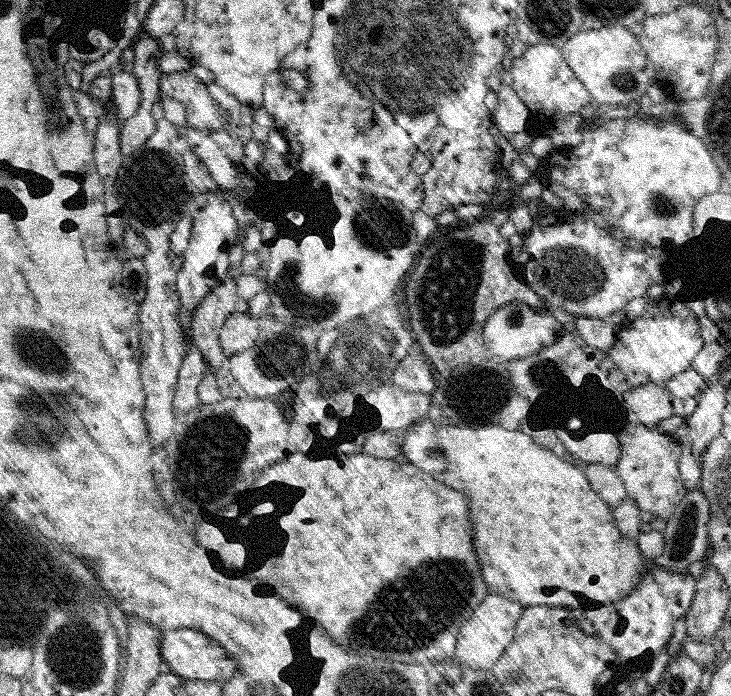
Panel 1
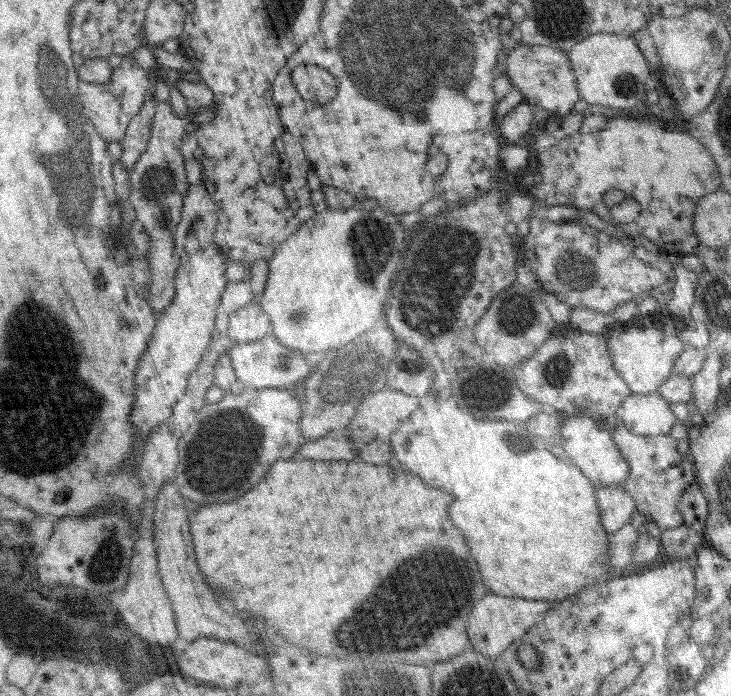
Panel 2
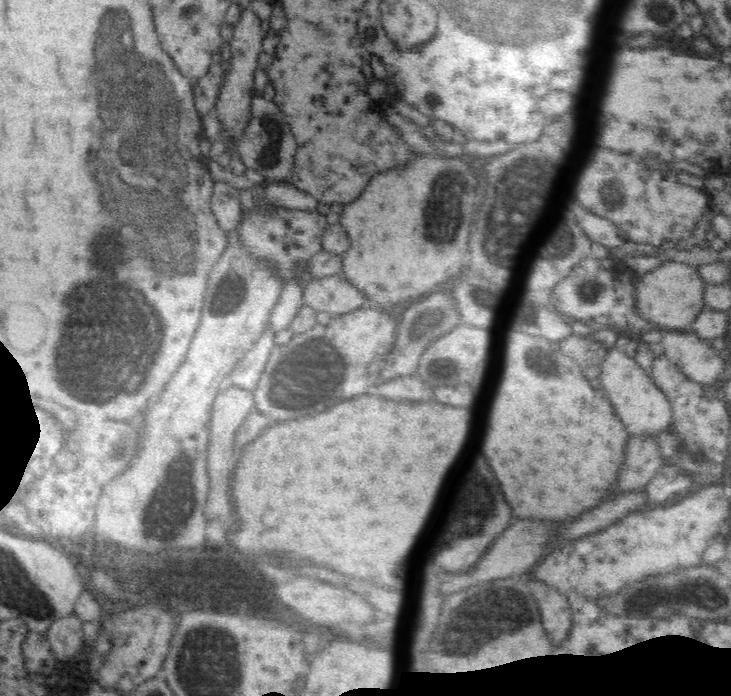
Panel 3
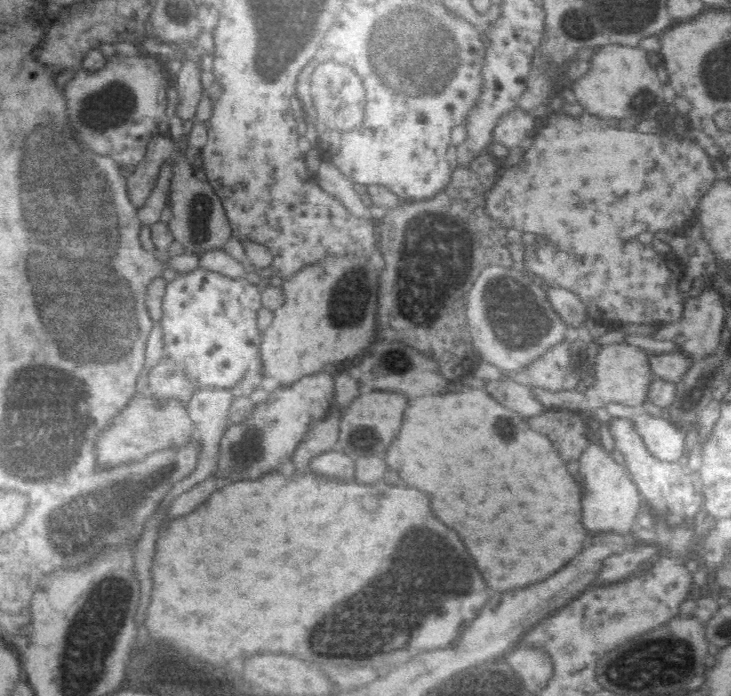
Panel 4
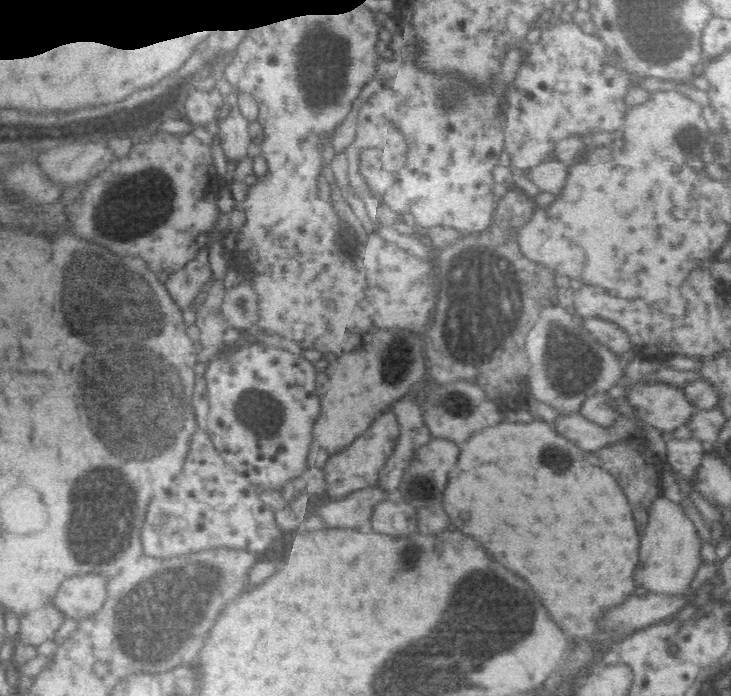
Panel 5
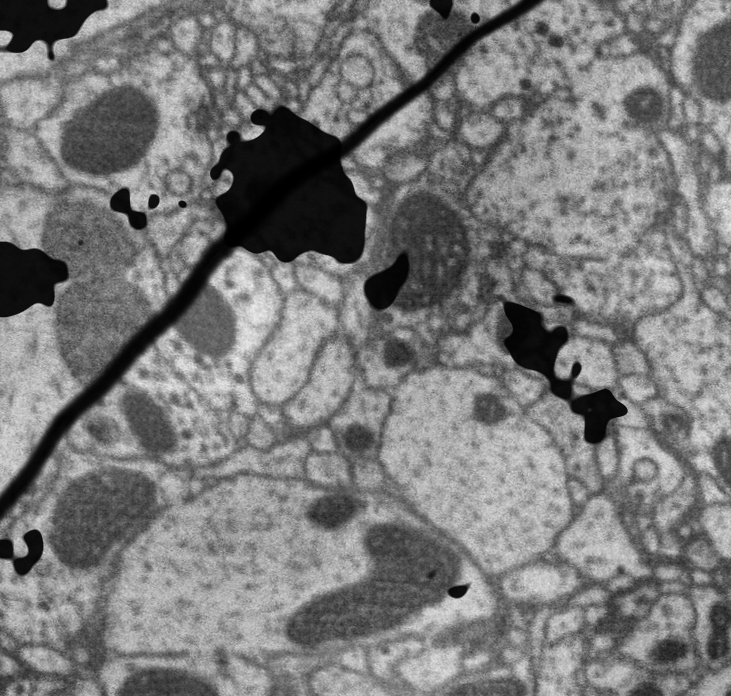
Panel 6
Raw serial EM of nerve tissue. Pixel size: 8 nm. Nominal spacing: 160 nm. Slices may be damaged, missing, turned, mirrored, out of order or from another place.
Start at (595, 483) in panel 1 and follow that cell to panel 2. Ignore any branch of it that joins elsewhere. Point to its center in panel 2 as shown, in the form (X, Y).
(616, 506)

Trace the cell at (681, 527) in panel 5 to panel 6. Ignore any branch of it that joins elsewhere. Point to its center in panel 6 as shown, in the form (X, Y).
(599, 546)

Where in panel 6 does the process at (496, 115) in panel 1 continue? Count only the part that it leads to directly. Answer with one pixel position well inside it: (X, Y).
(481, 131)

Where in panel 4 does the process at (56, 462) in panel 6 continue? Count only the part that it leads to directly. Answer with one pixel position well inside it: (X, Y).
(0, 511)

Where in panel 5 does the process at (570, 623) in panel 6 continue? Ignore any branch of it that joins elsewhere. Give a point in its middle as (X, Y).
(608, 686)

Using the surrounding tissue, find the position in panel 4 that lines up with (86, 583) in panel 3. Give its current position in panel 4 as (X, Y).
(23, 663)

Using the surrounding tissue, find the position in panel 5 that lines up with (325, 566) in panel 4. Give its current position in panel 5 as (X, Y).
(390, 614)

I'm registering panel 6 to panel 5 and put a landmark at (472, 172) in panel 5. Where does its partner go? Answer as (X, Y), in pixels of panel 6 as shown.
(420, 118)

